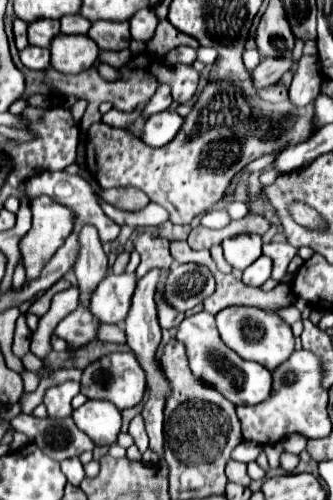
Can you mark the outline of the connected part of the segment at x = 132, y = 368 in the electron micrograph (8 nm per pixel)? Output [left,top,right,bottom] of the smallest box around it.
[81,352,147,410]

